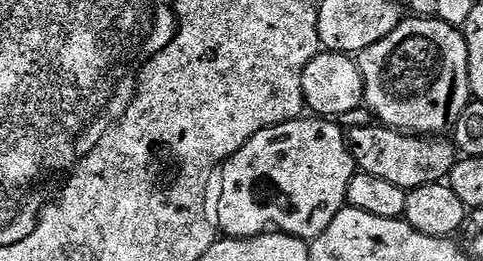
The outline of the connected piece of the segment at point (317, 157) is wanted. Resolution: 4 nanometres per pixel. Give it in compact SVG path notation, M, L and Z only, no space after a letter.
M301 116L258 132L243 148L234 152L222 167L224 183L220 186L216 210L214 206L214 218L219 229L230 238L253 238L269 232L293 234L305 240L322 236L322 232L330 228L330 220L345 209L348 185L358 173L348 147L345 127L339 124L339 121L323 117Z

